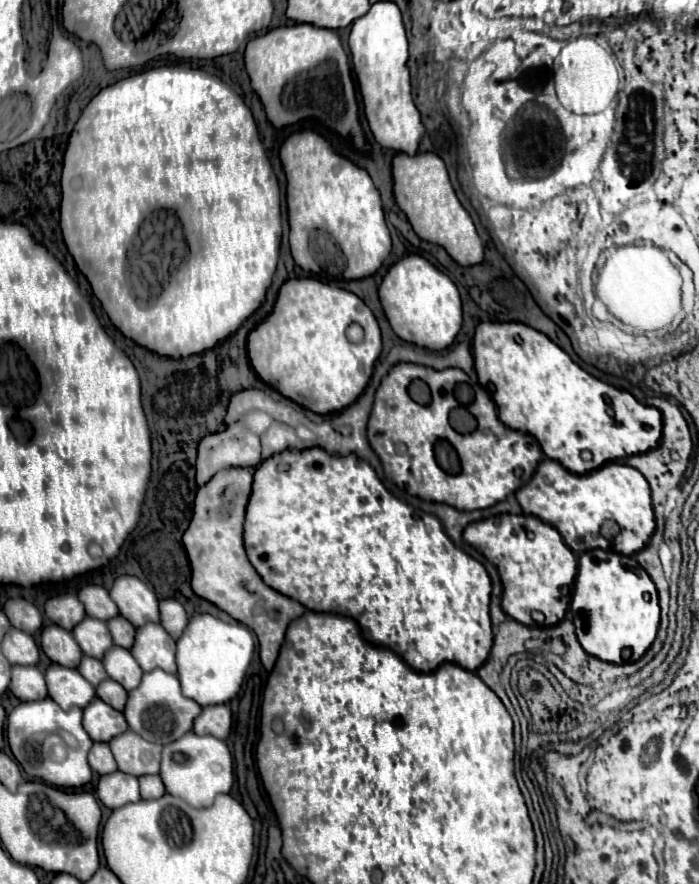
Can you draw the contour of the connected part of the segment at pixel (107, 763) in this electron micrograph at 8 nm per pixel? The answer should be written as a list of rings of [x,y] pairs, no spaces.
[[[94,742],[92,744],[92,748],[88,752],[88,764],[98,774],[110,774],[110,772],[118,770],[116,760],[114,760],[108,744],[100,744],[100,742]]]

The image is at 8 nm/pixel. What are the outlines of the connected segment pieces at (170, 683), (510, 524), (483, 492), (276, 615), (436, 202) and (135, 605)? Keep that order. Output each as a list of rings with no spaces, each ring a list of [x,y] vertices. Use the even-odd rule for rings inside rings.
[[[160,668],[146,672],[144,680],[138,688],[128,692],[128,704],[124,706],[124,718],[128,722],[128,728],[140,734],[148,742],[156,744],[170,744],[172,740],[178,740],[186,732],[192,730],[192,720],[202,712],[200,704],[194,700],[188,700],[180,692],[180,682],[174,674],[168,674]]]
[[[498,514],[498,516],[490,516],[490,518],[468,524],[464,530],[464,540],[468,544],[472,544],[474,548],[478,548],[486,560],[496,564],[496,568],[500,572],[502,588],[504,588],[502,608],[510,618],[514,618],[526,626],[532,626],[532,616],[530,616],[532,610],[540,610],[546,616],[546,620],[544,620],[546,626],[554,626],[564,618],[568,604],[572,600],[570,594],[572,594],[572,586],[574,586],[574,578],[576,578],[576,556],[564,544],[564,540],[556,532],[556,528],[552,528],[550,524],[546,524],[534,516]]]
[[[412,362],[394,364],[388,370],[388,374],[382,378],[376,390],[372,414],[368,420],[368,442],[372,450],[378,454],[386,476],[390,476],[408,494],[420,496],[422,500],[430,500],[430,502],[444,502],[458,510],[480,510],[480,508],[494,506],[496,502],[514,494],[524,482],[528,482],[544,454],[534,436],[500,424],[496,406],[482,388],[480,388],[480,396],[476,392],[474,402],[470,404],[470,410],[478,420],[478,428],[472,434],[458,434],[456,430],[452,430],[452,426],[448,424],[448,414],[458,404],[454,400],[454,386],[458,382],[468,382],[468,376],[458,368],[434,370],[434,368],[426,368],[422,364],[412,364]],[[410,376],[418,376],[418,378],[426,376],[426,384],[430,386],[430,392],[432,392],[430,406],[420,406],[408,396],[406,386],[410,382]]]
[[[230,468],[230,470],[216,472],[216,476],[212,476],[212,480],[208,480],[208,484],[200,486],[196,492],[196,500],[194,500],[194,514],[192,514],[188,532],[184,532],[182,542],[184,542],[186,554],[190,560],[190,568],[192,568],[192,590],[200,598],[206,598],[208,602],[216,604],[220,610],[228,612],[234,620],[238,620],[254,630],[254,634],[258,636],[258,642],[260,642],[260,660],[262,660],[264,668],[270,672],[278,658],[278,650],[284,640],[284,632],[286,632],[288,624],[294,618],[304,614],[304,606],[300,602],[268,588],[264,584],[264,580],[260,580],[258,572],[252,568],[250,560],[246,558],[242,532],[244,532],[244,510],[246,510],[250,490],[252,490],[252,476],[254,476],[252,468]]]
[[[404,152],[394,154],[394,158],[392,158],[392,178],[394,178],[394,200],[400,206],[400,210],[408,216],[408,222],[412,224],[414,232],[422,240],[428,240],[432,244],[442,246],[460,266],[472,266],[472,264],[482,262],[484,252],[482,252],[480,236],[474,228],[474,222],[472,222],[470,214],[462,208],[460,200],[456,198],[454,188],[450,184],[450,178],[448,178],[448,172],[446,172],[446,166],[444,166],[444,162],[438,154],[434,154],[434,152],[416,152],[416,156],[408,156]]]
[[[120,576],[116,578],[114,586],[110,588],[110,596],[116,602],[116,606],[120,608],[120,614],[136,628],[144,626],[146,622],[160,622],[160,612],[158,612],[158,598],[156,594],[136,576]]]

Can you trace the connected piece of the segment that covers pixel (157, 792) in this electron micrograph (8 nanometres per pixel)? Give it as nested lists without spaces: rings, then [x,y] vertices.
[[[140,776],[140,794],[144,800],[152,800],[152,798],[160,798],[166,794],[164,784],[160,780],[160,776]]]

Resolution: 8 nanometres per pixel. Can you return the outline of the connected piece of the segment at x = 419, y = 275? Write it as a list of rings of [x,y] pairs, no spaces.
[[[420,254],[396,260],[378,288],[380,304],[392,330],[406,342],[430,350],[448,348],[462,326],[462,302],[456,284]]]

